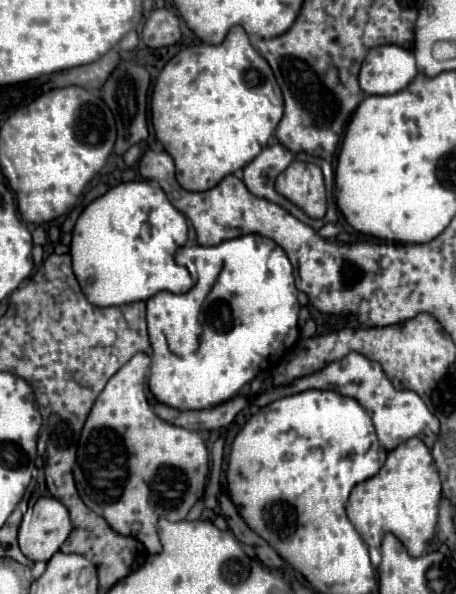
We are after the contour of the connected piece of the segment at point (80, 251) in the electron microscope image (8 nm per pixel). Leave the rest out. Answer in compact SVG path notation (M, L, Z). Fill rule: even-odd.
M150 181L120 183L92 201L78 217L70 245L72 269L84 295L96 307L146 301L160 291L186 293L194 281L188 269L174 261L176 249L186 239L186 217L172 207L158 185Z

